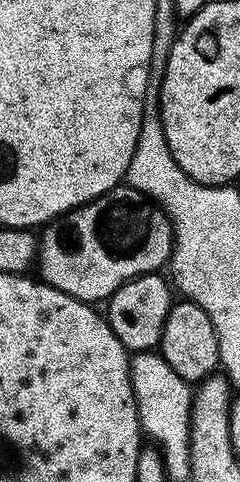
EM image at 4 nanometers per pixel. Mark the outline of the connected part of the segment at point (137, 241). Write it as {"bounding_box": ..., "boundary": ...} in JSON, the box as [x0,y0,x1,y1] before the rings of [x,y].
{"bounding_box":[38,183,173,303],"boundary":[[[121,183],[110,192],[71,209],[43,226],[38,237],[38,277],[44,284],[79,301],[104,303],[130,279],[163,270],[163,265],[165,268],[171,262],[173,244],[172,225],[163,209],[155,201],[142,196],[138,190]]]}

